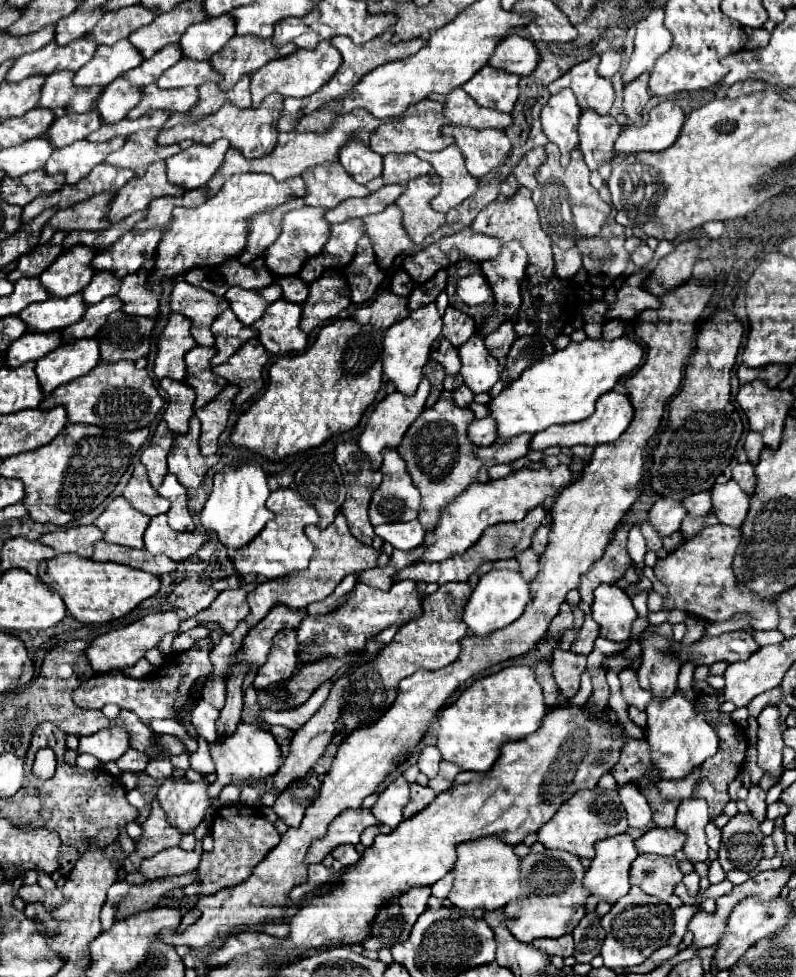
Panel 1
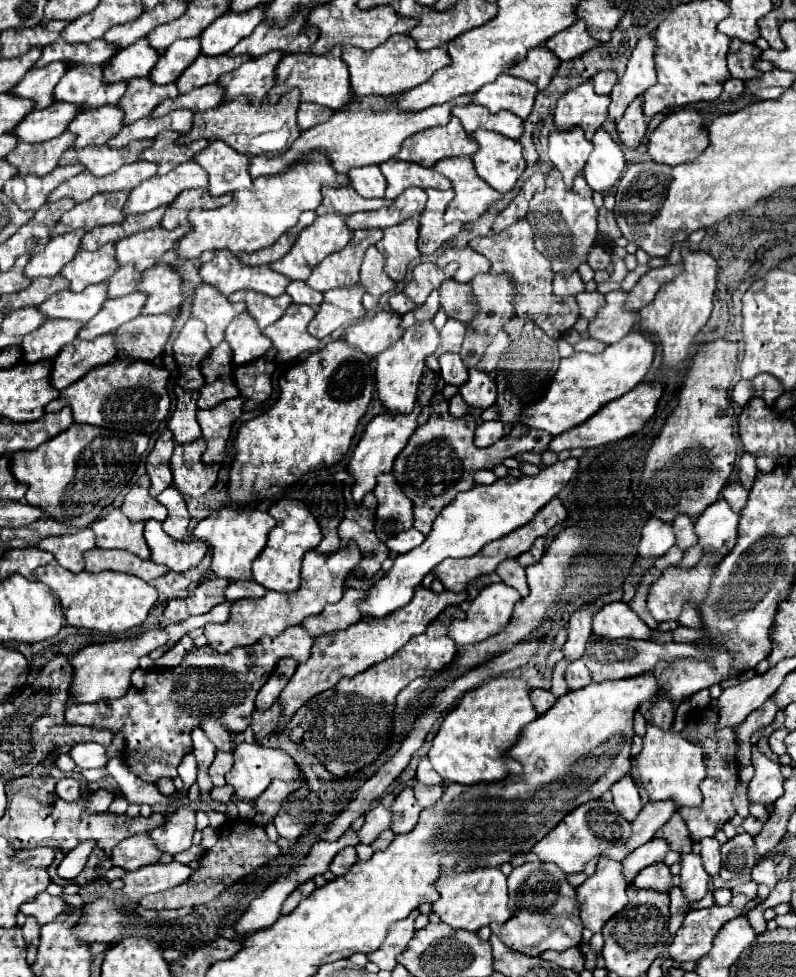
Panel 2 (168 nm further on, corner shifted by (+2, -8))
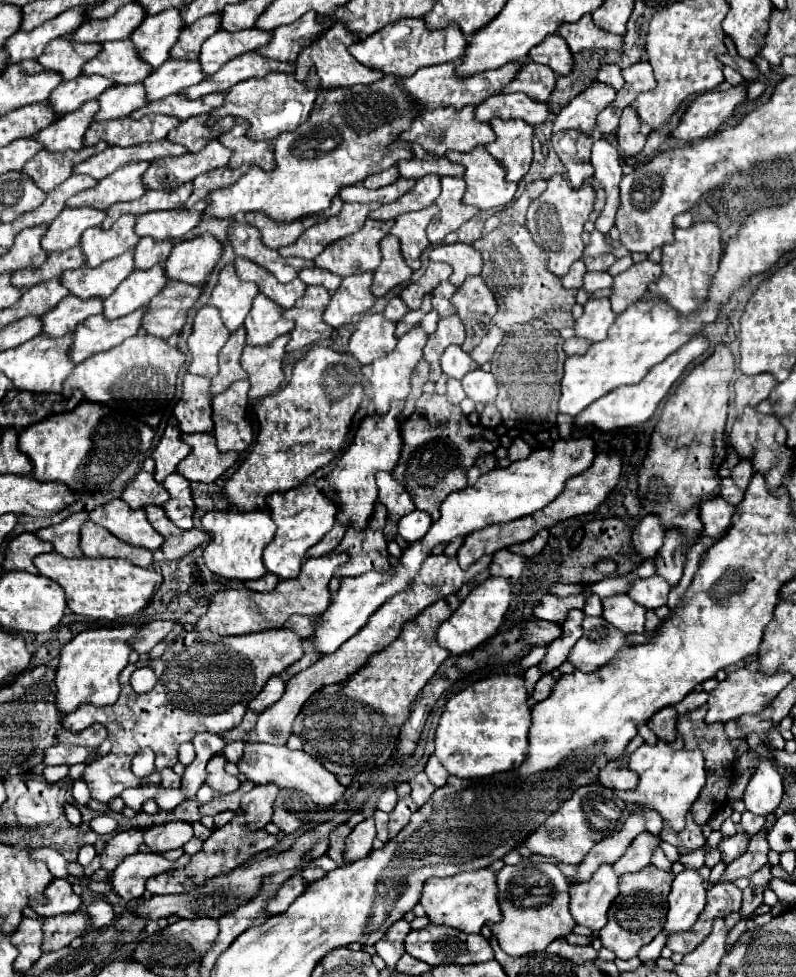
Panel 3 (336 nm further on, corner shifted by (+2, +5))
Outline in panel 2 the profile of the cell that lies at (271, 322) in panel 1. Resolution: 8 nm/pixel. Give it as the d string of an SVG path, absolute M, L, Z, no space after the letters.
M292 303L276 323L268 325L262 331L278 351L276 363L292 361L302 353L308 353L318 347L320 341L306 331L312 317L314 317L312 307Z

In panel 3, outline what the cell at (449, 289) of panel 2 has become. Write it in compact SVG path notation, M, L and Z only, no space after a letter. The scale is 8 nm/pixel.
M442 282L442 286L438 286L432 294L432 306L440 316L450 316L454 314L454 306L450 306L450 298L456 292L456 286L450 282Z

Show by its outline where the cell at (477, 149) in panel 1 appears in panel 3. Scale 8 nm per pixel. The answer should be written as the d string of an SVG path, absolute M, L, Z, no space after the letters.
M494 118L490 124L498 138L486 144L486 150L498 162L502 162L502 166L506 166L506 176L510 178L510 182L520 182L532 164L534 128L524 120Z

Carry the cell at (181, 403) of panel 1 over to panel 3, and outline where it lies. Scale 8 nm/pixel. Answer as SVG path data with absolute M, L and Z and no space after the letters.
M196 374L184 376L184 396L174 406L174 416L178 418L182 432L212 432L212 398L210 378Z

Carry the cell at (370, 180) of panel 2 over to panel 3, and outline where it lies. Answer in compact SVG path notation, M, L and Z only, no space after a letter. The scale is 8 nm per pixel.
M392 166L390 170L382 170L382 172L378 172L378 174L372 174L372 176L366 178L362 184L364 184L366 188L382 188L382 186L368 186L368 184L384 184L384 186L390 186L390 184L394 184L398 178L400 178L400 172L398 172L396 166Z

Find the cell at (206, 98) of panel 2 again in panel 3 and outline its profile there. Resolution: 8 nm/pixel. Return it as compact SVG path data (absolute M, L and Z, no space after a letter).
M246 52L242 56L236 56L228 64L224 64L216 72L216 82L222 86L222 92L230 90L234 84L254 78L254 76L266 76L270 72L294 72L294 62L278 62L266 56L260 56L258 52Z

